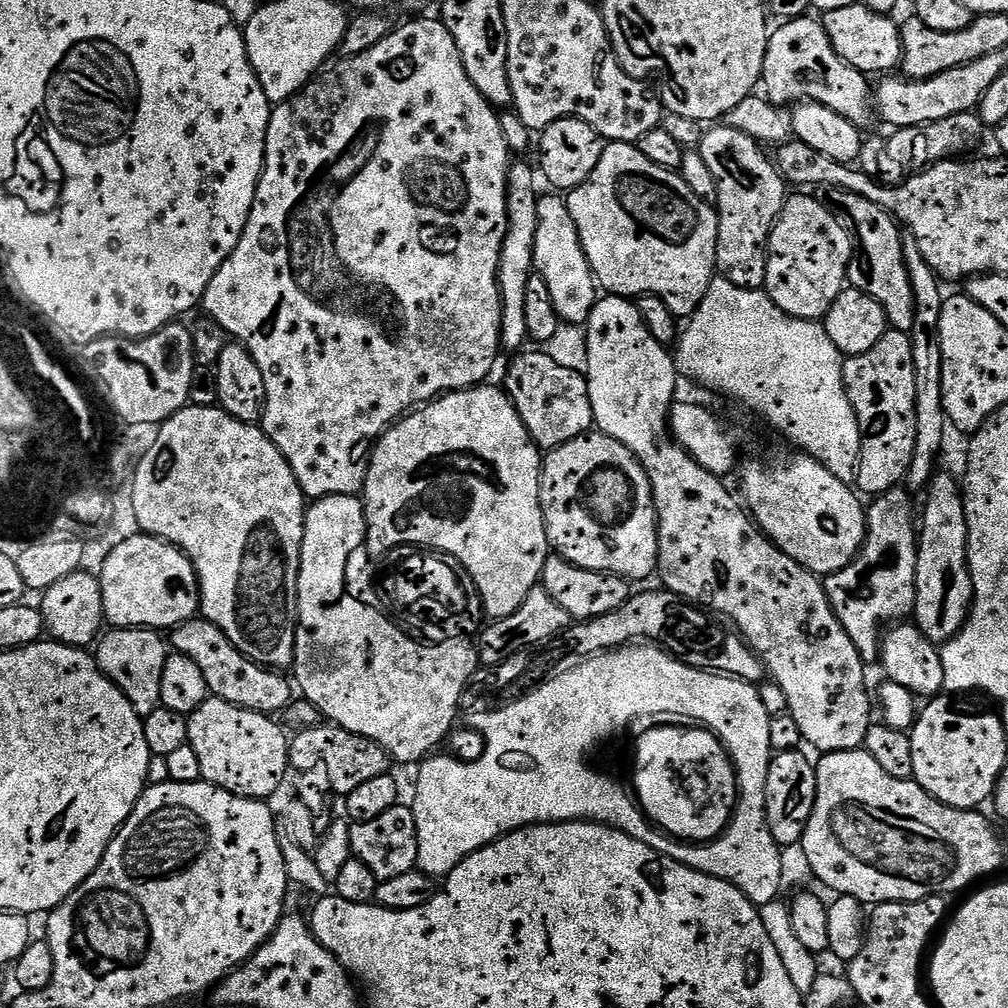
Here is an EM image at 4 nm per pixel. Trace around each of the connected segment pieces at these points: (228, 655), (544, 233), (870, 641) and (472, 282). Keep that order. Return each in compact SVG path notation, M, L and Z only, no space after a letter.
M193 618L184 624L177 624L170 632L170 648L175 655L190 658L190 662L198 665L202 675L206 677L209 693L217 700L225 700L239 708L249 708L265 714L280 714L292 703L294 688L287 675L271 668L263 668L256 664L218 626L203 618Z
M560 194L541 195L538 199L538 234L534 238L535 275L546 282L554 310L565 325L587 325L598 299L596 275L582 250L574 218L570 218L567 199Z
M892 488L867 505L868 529L860 552L846 567L823 577L824 593L842 622L842 630L854 642L865 665L880 658L882 637L889 626L904 622L916 610L916 567L918 566L918 512L912 509L913 493Z
M439 18L412 20L409 24L402 25L401 28L400 25L393 27L392 33L386 38L382 38L382 42L378 42L378 46L370 46L370 50L366 50L357 56L337 59L331 67L321 71L319 75L313 78L301 92L297 92L286 102L273 107L272 117L266 130L264 169L260 175L260 181L256 184L254 206L250 210L250 218L246 222L238 246L226 258L226 262L222 262L218 274L214 274L214 278L210 278L210 286L204 295L202 308L208 311L205 312L207 319L212 320L218 326L222 326L222 330L228 333L233 341L243 344L246 350L250 350L254 362L258 362L258 370L262 370L262 382L266 382L266 406L264 407L262 427L265 434L274 442L274 446L278 446L278 450L286 458L286 462L305 497L321 500L327 496L360 496L363 493L366 474L368 473L370 445L379 440L401 416L413 411L414 406L423 406L428 401L443 396L445 392L458 392L461 388L474 388L487 381L484 379L491 374L496 359L502 356L500 343L502 302L500 301L498 270L500 269L502 242L506 238L506 230L508 229L509 167L510 153L506 146L506 138L502 138L502 126L497 109L488 104L486 98L482 98L482 94L474 86L474 82L470 82L470 78L462 66L462 58L458 54L454 34L450 34L450 30L446 30L443 20Z

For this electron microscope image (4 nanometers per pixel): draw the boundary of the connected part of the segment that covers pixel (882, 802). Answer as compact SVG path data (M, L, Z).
M863 750L825 752L815 761L816 797L802 849L808 868L836 896L849 896L865 906L909 904L928 896L971 889L975 880L1004 864L1004 848L980 810L951 808L938 802L915 779L890 778Z

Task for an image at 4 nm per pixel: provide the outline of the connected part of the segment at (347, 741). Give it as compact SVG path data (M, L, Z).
M321 722L315 728L299 729L291 737L288 746L288 763L297 773L312 774L322 769L333 793L347 794L358 790L362 782L370 782L370 778L389 775L390 757L388 751L378 742L370 738L362 738L344 728L338 728L331 722Z

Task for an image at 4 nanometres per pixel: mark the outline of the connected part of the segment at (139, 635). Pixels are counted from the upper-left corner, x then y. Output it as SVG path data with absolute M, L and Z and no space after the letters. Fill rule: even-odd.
M151 627L122 628L108 630L99 637L100 649L94 652L96 663L104 671L105 676L126 694L126 698L134 706L140 717L149 716L155 708L161 707L162 670L170 655L169 645L159 636L159 631ZM112 631L112 632L108 632ZM108 632L108 633L107 633ZM157 632L157 633L156 633Z

